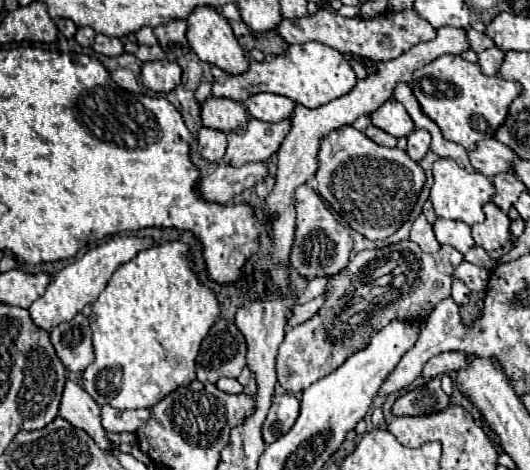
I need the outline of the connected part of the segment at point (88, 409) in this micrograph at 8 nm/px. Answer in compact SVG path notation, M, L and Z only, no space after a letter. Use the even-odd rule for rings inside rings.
M69 379L65 385L65 391L63 391L59 415L63 419L67 419L71 425L83 429L99 445L99 449L103 449L103 451L119 449L107 437L107 431L101 425L101 407L87 395L87 391L81 385L77 385Z

